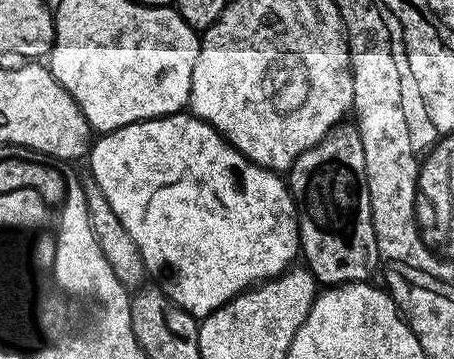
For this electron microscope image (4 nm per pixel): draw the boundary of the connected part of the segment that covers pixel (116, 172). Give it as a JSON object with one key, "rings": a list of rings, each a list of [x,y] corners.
{"rings":[[[173,114],[171,116],[160,116],[157,120],[143,120],[134,122],[130,126],[122,126],[113,132],[103,133],[93,143],[91,152],[86,157],[86,164],[89,164],[90,175],[98,182],[102,194],[106,194],[106,202],[122,218],[122,226],[126,226],[126,231],[130,238],[138,246],[138,250],[144,259],[144,267],[149,273],[157,276],[159,283],[173,302],[182,310],[186,310],[190,315],[203,318],[214,310],[218,310],[228,300],[249,288],[264,283],[265,280],[273,280],[276,276],[281,276],[283,272],[293,267],[295,258],[301,251],[300,227],[296,221],[296,203],[292,200],[292,193],[286,183],[285,177],[279,172],[272,172],[268,168],[258,166],[252,160],[247,160],[237,148],[229,144],[215,128],[211,128],[205,120],[191,114]]]}

